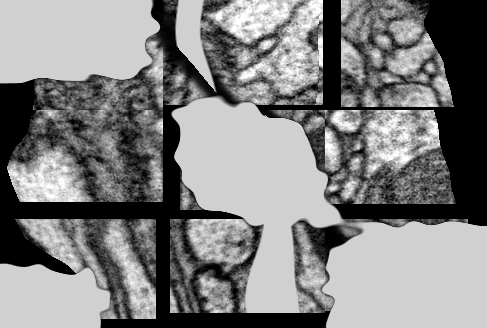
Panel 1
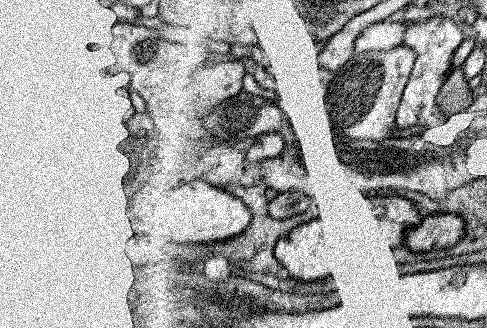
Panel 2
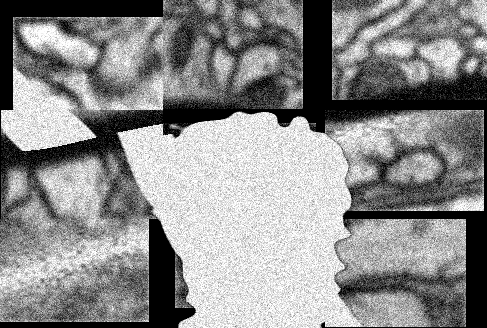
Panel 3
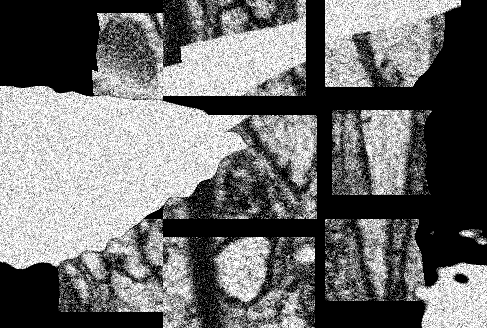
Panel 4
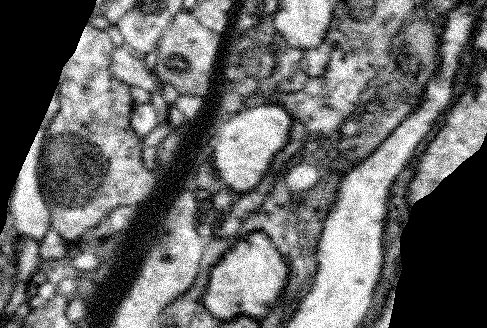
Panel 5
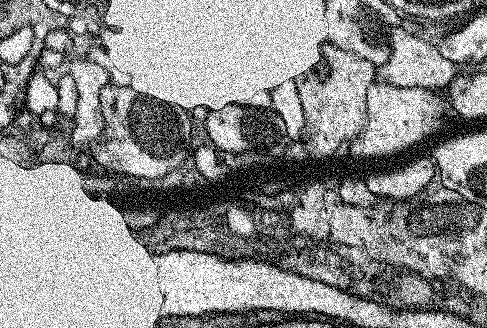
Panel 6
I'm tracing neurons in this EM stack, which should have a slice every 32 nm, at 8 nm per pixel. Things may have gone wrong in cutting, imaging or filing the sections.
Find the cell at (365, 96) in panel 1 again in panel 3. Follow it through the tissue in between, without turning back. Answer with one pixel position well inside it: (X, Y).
(212, 28)

